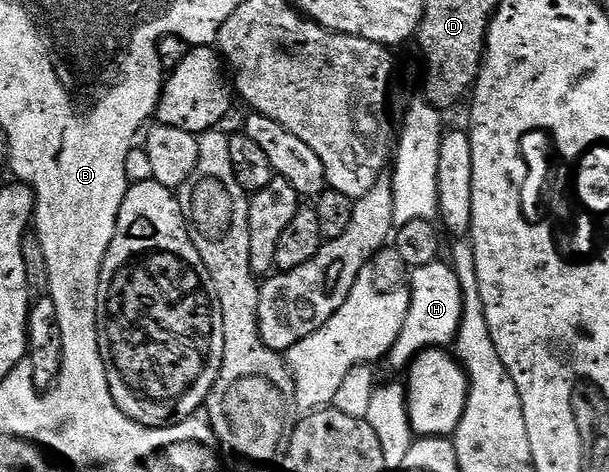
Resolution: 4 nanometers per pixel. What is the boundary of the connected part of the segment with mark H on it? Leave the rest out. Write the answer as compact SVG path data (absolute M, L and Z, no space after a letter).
M438 260L432 265L415 267L408 277L410 305L404 328L396 344L386 354L384 366L392 373L405 372L415 356L428 348L449 348L458 335L463 317L463 290L451 264Z

